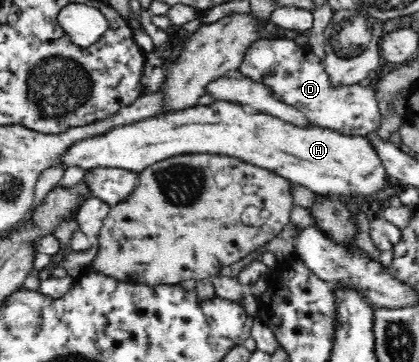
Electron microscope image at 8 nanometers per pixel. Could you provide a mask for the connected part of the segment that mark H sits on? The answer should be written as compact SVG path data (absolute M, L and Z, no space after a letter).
M215 100L212 105L205 107L190 106L183 110L167 112L140 122L117 126L97 136L77 140L59 153L51 161L51 165L61 165L63 169L79 167L85 171L96 167L117 168L137 174L154 163L183 153L235 156L251 165L269 170L291 184L301 184L311 191L336 194L348 200L364 199L379 203L384 196L392 193L386 167L365 136L337 135L333 131L319 129L317 126L313 129L300 129L277 117L258 111L248 112L242 107L236 107L234 103L223 100Z

